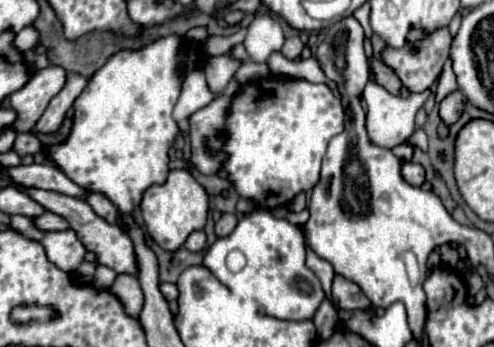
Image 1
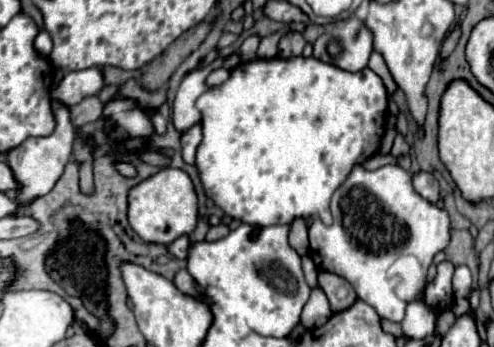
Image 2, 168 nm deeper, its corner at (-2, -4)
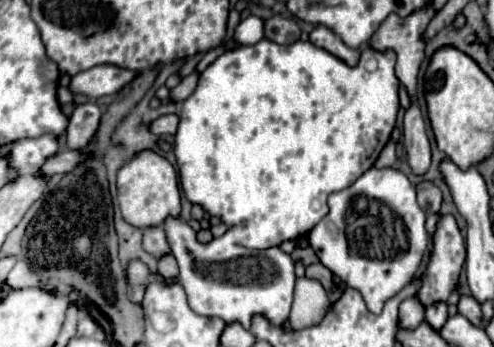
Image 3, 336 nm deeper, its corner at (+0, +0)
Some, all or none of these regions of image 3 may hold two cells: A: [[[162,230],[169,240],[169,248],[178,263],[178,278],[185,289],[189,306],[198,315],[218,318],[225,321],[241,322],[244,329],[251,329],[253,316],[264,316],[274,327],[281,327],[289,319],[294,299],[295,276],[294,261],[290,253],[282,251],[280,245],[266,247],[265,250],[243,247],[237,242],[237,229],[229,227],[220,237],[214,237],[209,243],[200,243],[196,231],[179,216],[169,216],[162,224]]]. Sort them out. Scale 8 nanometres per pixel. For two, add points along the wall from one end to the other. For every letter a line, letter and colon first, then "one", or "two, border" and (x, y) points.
A: one

